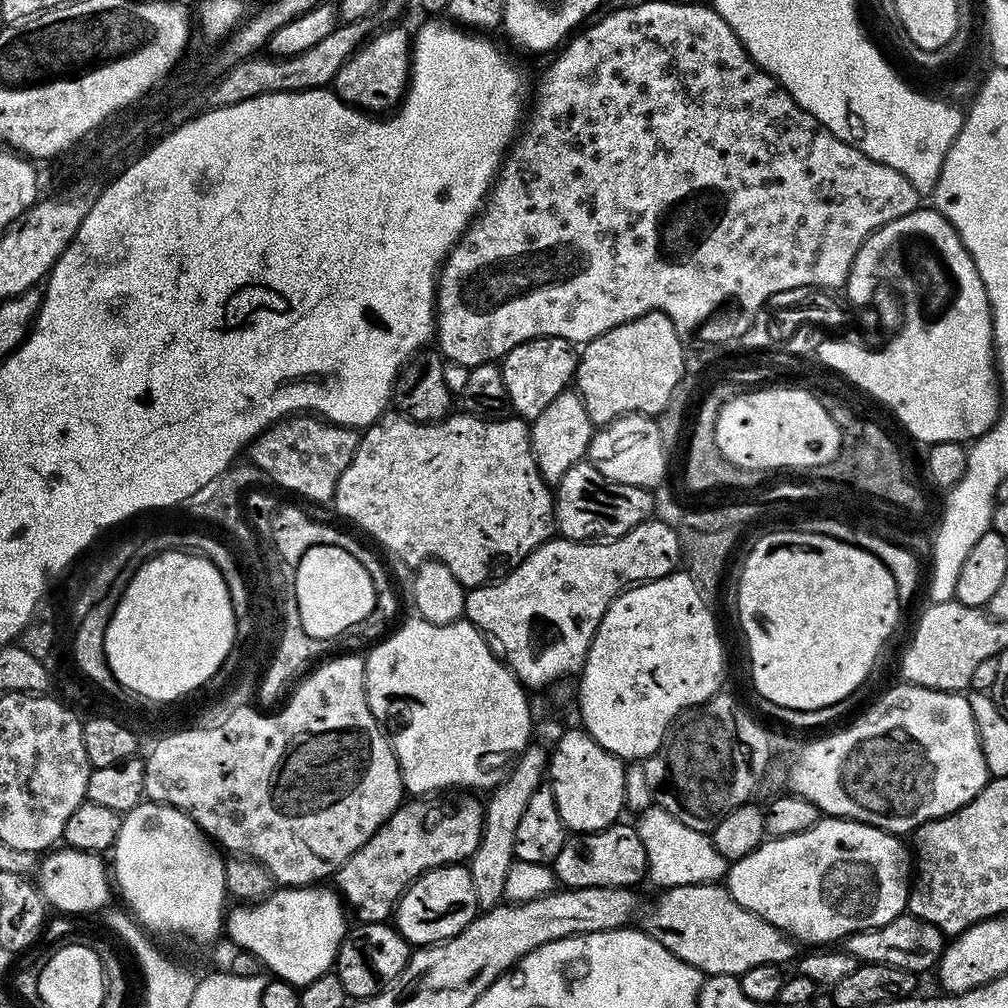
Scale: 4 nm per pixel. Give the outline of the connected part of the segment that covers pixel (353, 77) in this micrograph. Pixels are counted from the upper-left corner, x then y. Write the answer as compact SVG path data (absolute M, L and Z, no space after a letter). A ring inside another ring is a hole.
M384 28L380 33L369 35L336 72L334 91L341 100L373 114L384 114L395 109L410 83L410 57L413 37L404 28Z

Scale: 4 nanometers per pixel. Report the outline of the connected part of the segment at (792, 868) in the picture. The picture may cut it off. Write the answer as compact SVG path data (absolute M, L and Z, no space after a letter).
M821 818L816 825L790 838L765 839L746 858L731 861L726 873L728 893L746 910L766 918L801 945L832 946L850 934L886 926L907 909L910 852L899 835L857 820Z

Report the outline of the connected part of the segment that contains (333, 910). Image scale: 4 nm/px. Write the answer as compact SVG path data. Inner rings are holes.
M305 886L303 888L277 887L267 898L259 902L244 902L227 913L226 936L233 940L237 949L249 952L260 960L265 969L272 971L273 977L297 986L314 982L322 973L335 965L336 955L344 935L350 927L346 915L346 905L339 893L328 886Z

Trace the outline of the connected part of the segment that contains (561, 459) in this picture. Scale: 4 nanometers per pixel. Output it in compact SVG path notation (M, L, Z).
M565 390L558 394L558 398L554 398L554 402L550 402L542 414L538 414L538 418L530 421L530 446L538 470L548 485L559 484L570 466L581 463L587 457L593 431L594 425L590 414L586 414L584 400L575 390Z

